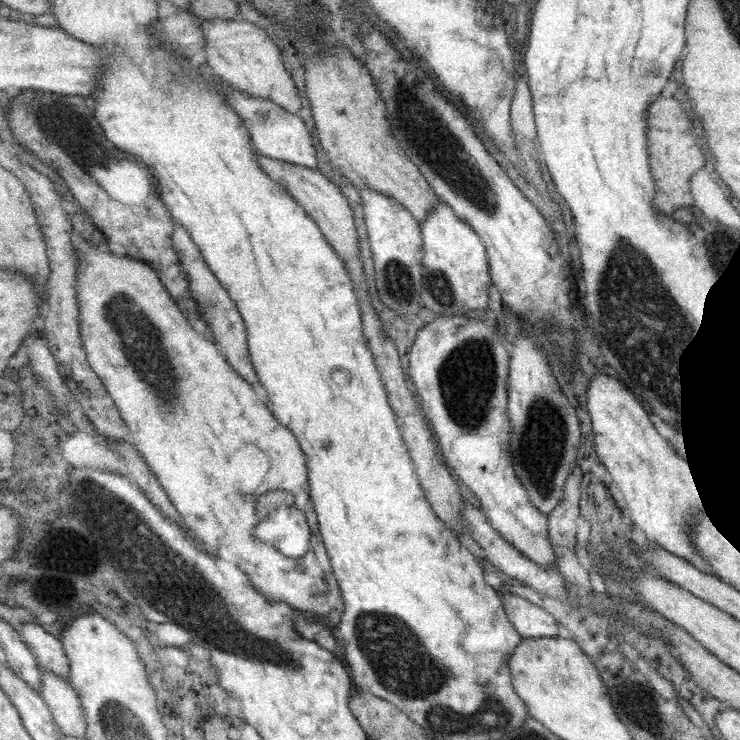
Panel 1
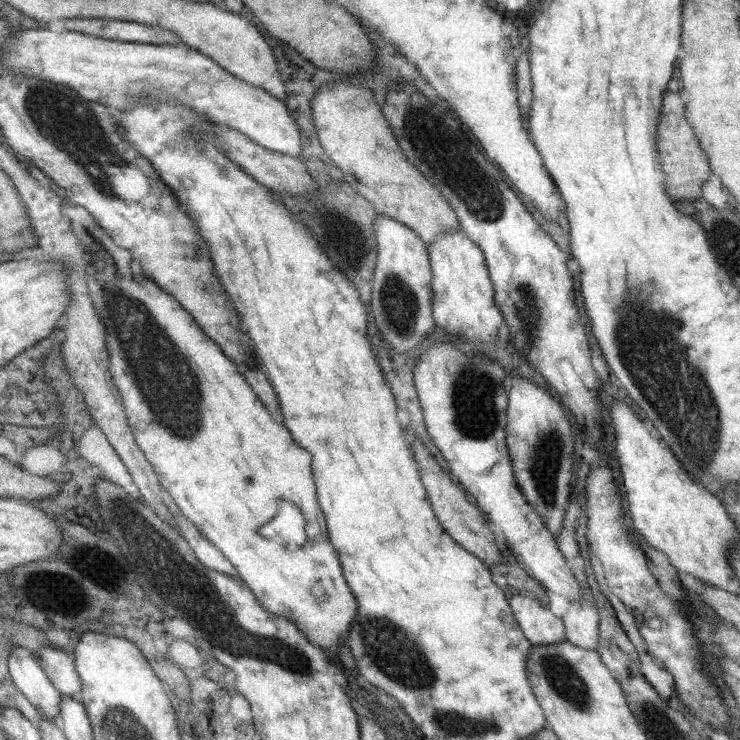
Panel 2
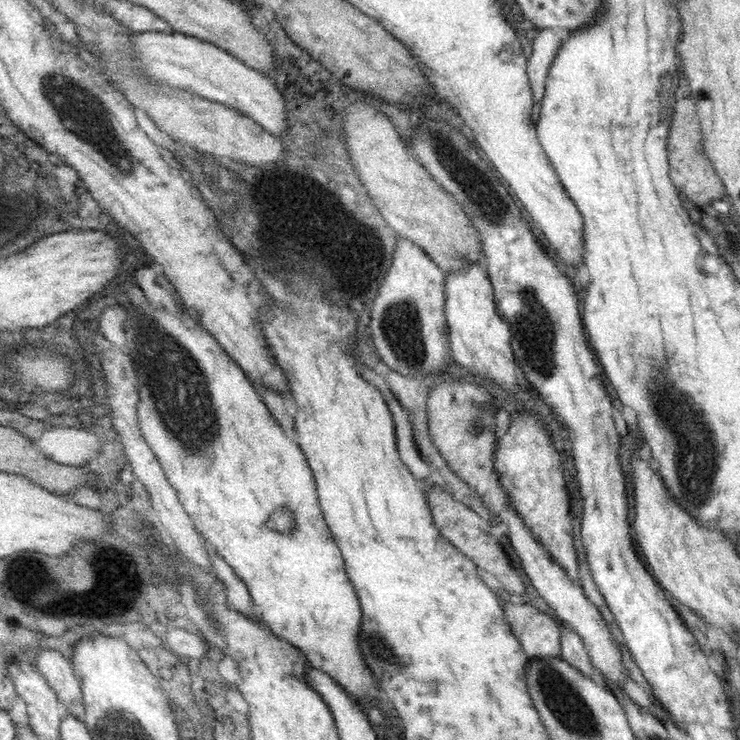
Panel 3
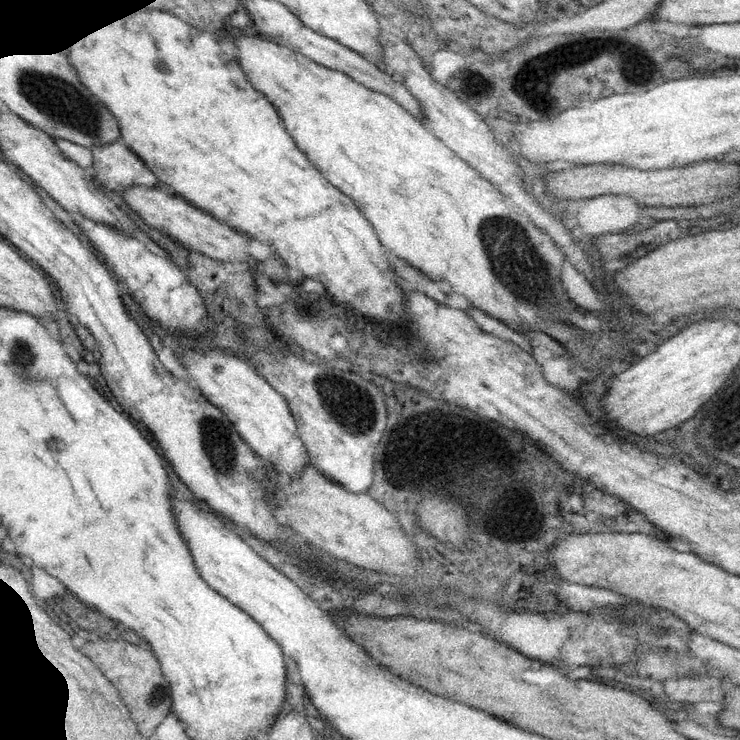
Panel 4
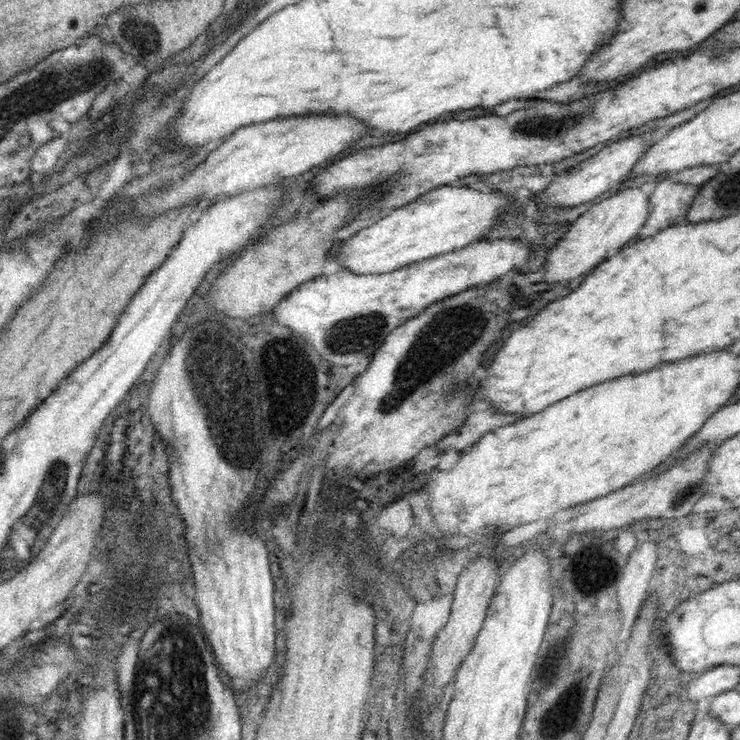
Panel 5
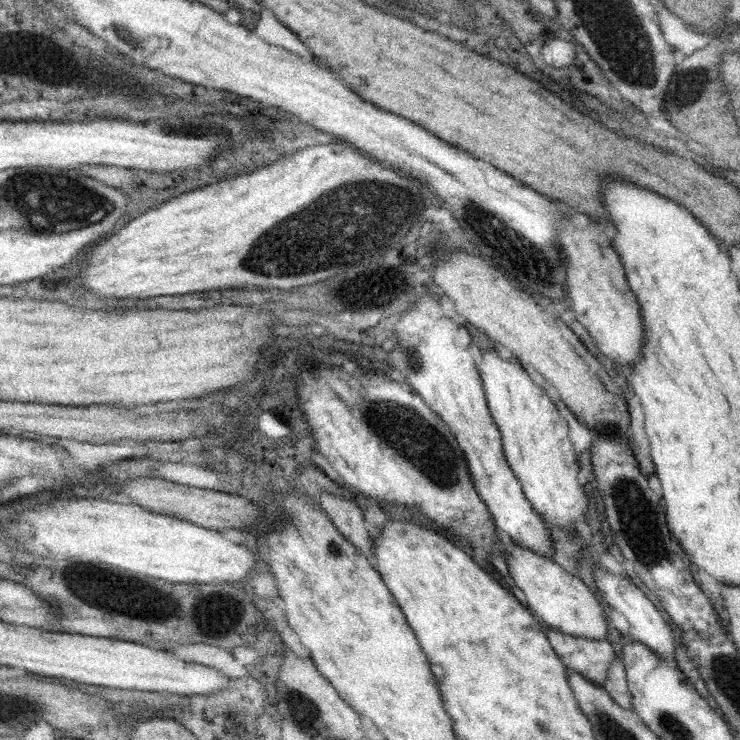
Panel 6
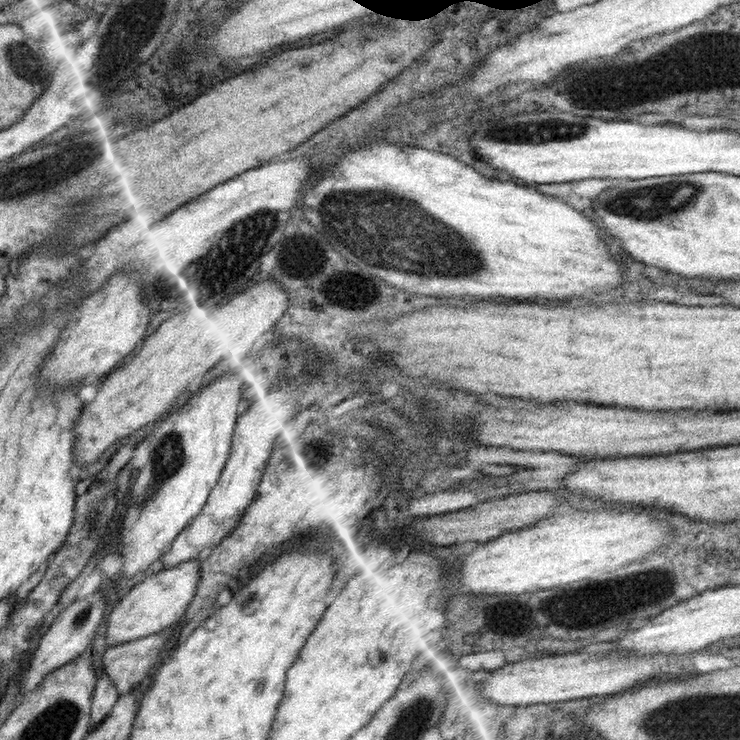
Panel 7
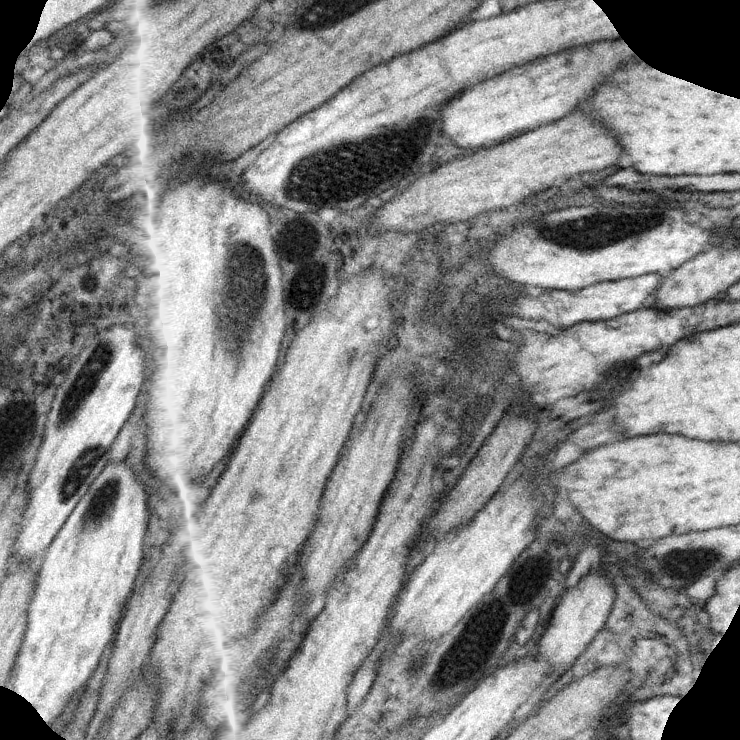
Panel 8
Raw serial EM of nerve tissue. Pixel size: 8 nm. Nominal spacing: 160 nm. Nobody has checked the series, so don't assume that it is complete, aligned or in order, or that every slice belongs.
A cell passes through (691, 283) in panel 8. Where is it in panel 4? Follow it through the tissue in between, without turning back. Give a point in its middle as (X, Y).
(196, 229)

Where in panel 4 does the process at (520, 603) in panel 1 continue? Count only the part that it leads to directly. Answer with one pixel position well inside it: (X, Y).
(116, 167)

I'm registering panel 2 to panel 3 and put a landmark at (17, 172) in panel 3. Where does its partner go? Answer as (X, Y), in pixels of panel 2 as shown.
(9, 187)

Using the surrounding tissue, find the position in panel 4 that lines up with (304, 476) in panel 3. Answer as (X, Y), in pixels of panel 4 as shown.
(400, 249)

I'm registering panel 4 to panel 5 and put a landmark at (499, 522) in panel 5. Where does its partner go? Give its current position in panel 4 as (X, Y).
(460, 193)

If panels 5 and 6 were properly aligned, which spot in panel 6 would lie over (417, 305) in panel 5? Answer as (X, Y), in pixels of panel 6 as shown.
(440, 408)

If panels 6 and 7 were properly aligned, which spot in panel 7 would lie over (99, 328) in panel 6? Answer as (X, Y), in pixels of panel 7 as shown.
(644, 334)

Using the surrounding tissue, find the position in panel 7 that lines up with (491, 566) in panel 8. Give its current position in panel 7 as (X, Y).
(494, 579)

